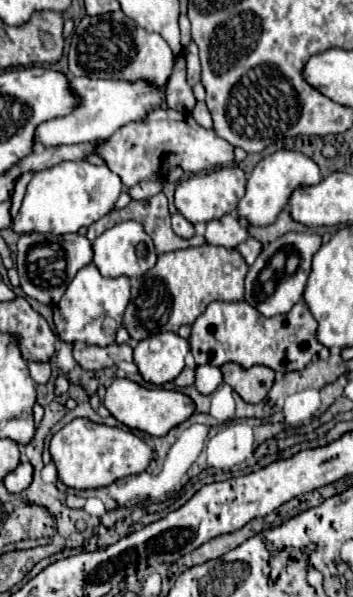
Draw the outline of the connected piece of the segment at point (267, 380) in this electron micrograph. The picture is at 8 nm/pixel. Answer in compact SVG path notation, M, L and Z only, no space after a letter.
M228 362L220 370L224 374L224 382L230 384L232 390L236 390L242 396L244 402L252 404L262 402L274 382L274 372L266 366L254 366L250 370L244 370L238 364Z

